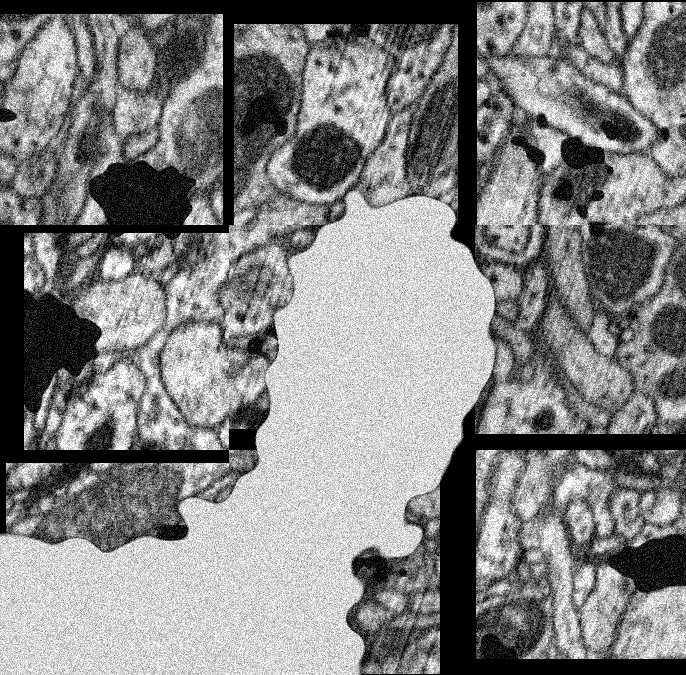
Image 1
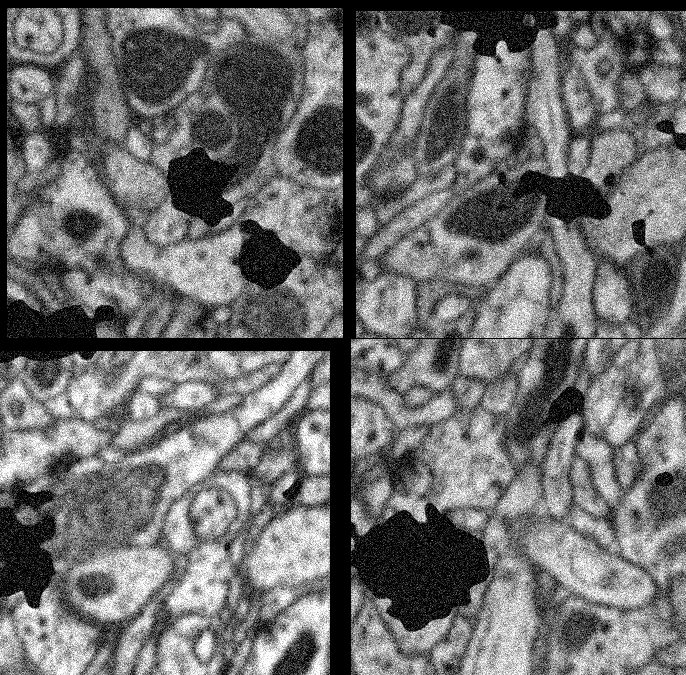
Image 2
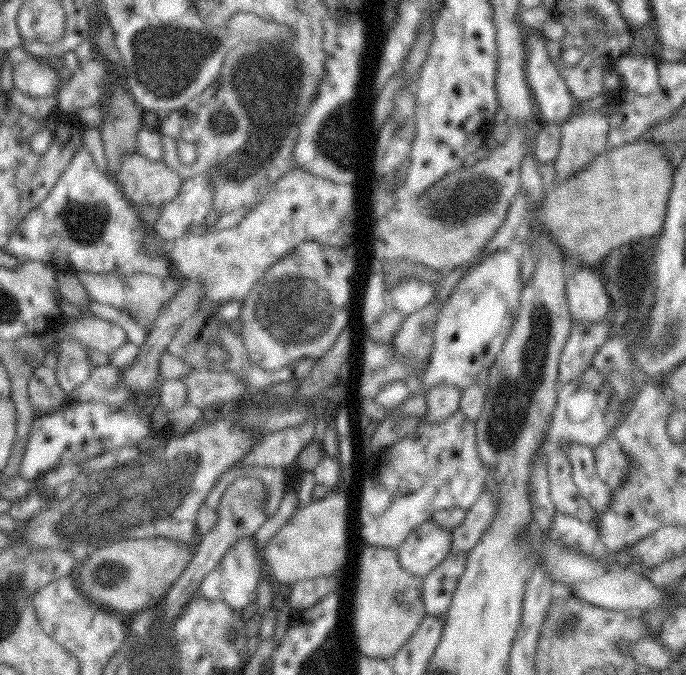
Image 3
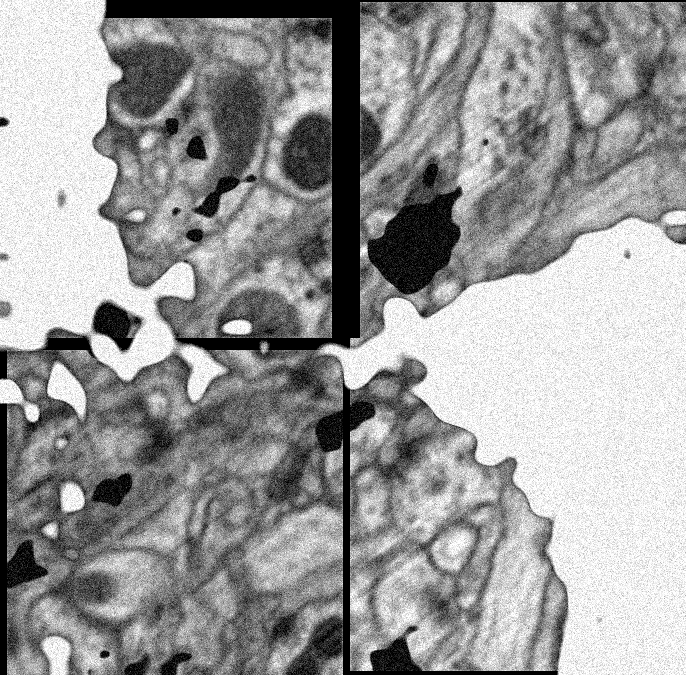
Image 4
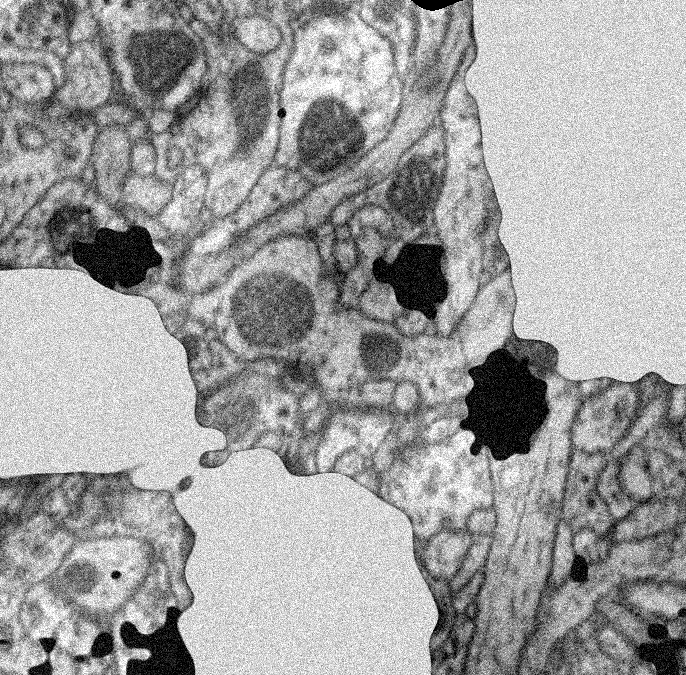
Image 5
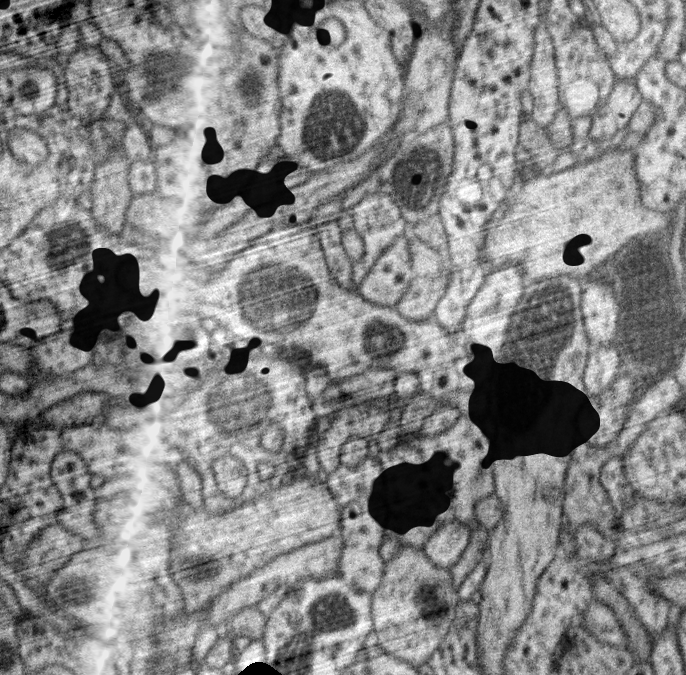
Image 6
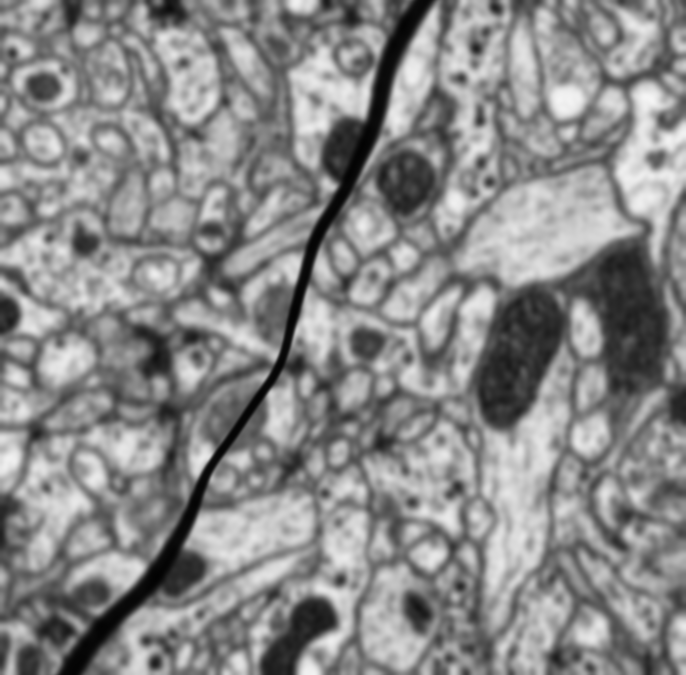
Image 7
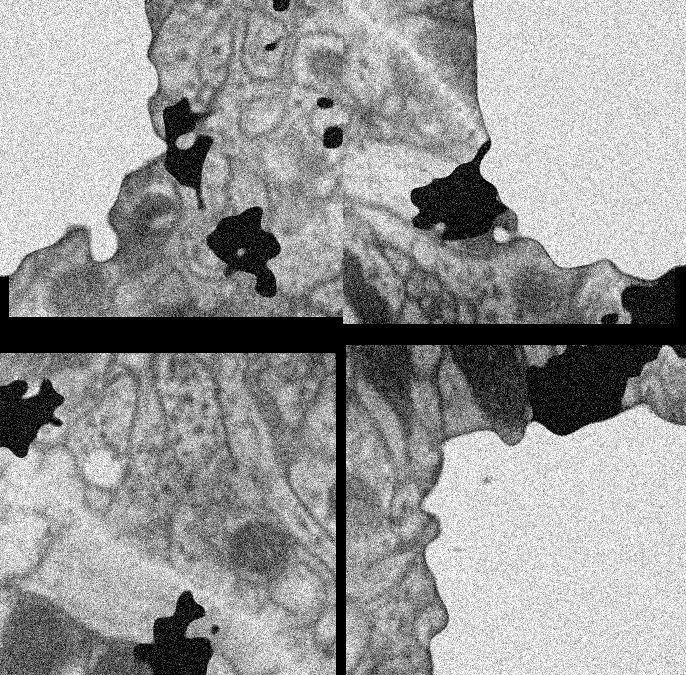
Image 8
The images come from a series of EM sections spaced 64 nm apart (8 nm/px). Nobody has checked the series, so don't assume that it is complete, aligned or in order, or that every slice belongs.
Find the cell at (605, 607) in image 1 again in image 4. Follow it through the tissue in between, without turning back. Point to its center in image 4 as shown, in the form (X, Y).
(616, 142)

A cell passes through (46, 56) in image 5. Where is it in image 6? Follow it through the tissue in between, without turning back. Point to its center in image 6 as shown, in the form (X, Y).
(3, 61)

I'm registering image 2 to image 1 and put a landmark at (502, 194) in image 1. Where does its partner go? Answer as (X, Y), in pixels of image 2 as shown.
(491, 643)

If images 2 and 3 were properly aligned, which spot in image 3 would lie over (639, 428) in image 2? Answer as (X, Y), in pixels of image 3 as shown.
(614, 426)

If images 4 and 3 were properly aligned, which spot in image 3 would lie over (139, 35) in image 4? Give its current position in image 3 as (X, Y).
(164, 18)

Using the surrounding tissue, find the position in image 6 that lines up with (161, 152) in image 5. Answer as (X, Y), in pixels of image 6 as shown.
(162, 165)

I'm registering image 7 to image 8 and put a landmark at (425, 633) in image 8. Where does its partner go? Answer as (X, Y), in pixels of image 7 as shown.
(595, 630)

